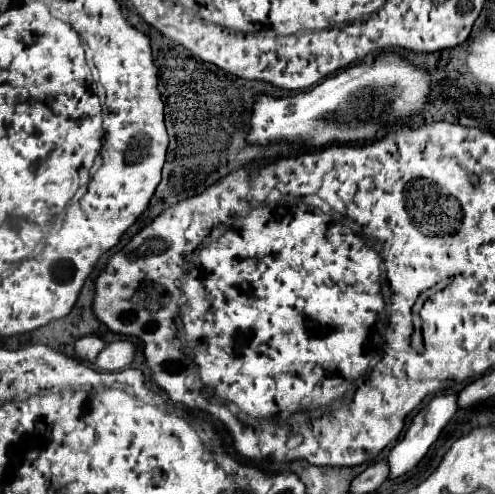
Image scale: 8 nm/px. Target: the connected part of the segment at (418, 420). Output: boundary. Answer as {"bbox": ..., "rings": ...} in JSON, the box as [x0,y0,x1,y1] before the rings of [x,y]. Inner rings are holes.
{"bbox":[389,394,457,478],"rings":[[[457,394],[433,396],[431,402],[417,412],[403,440],[399,440],[391,450],[389,478],[397,478],[413,470],[417,462],[427,454],[429,446],[439,438],[441,430],[455,412],[457,412]]]}

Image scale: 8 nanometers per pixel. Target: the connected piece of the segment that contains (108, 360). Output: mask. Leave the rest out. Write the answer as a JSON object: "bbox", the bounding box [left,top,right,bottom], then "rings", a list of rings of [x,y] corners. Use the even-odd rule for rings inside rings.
{"bbox":[95,340,137,370],"rings":[[[119,340],[119,342],[111,342],[103,348],[103,352],[97,356],[95,366],[99,370],[123,370],[127,368],[133,360],[135,360],[135,352],[137,346],[131,340]]]}

